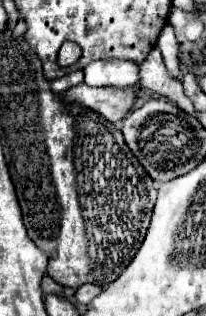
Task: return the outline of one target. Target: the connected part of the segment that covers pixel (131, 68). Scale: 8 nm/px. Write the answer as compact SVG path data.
M95 60L83 72L89 86L127 88L139 82L139 64L131 60Z

